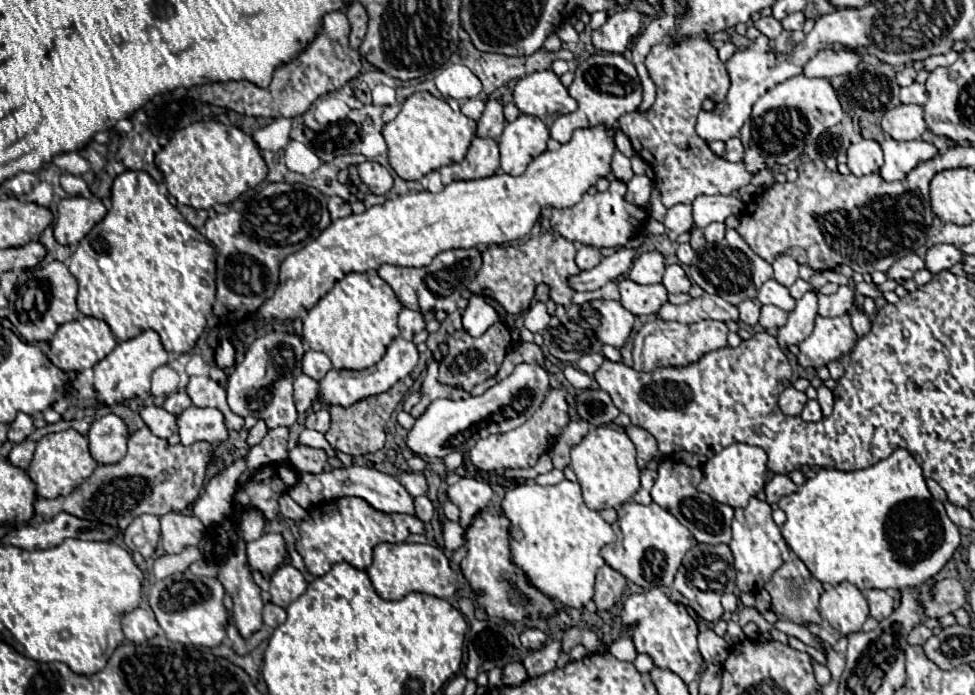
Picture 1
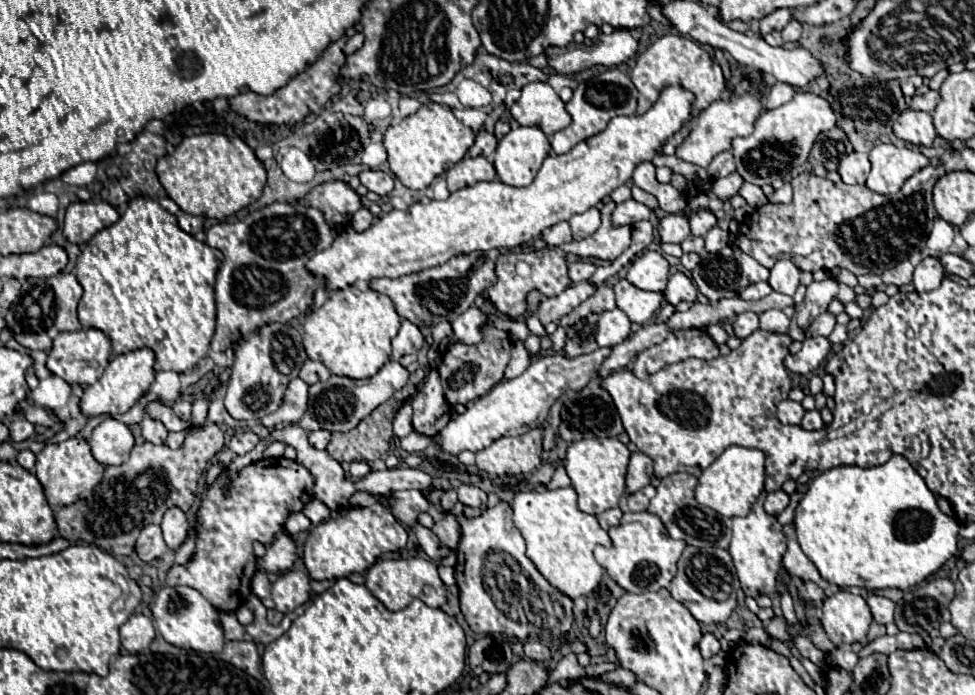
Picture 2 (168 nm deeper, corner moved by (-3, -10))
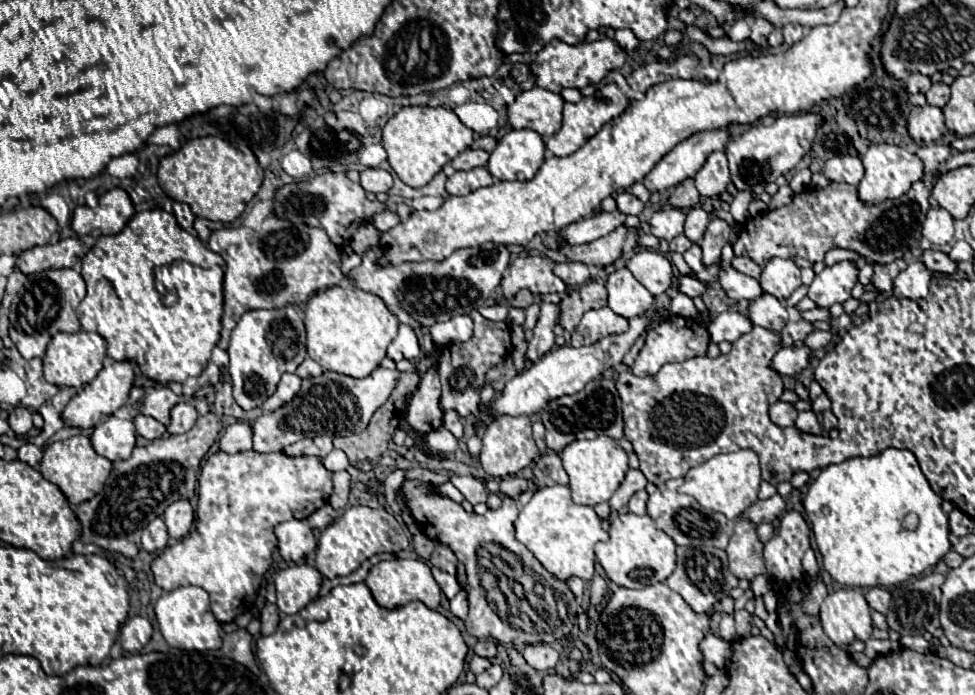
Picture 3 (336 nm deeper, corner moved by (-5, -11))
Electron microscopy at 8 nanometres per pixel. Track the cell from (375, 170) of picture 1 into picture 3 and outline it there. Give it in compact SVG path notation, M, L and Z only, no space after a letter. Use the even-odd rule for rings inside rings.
M364 169L360 173L360 185L368 193L386 193L392 187L392 175L384 169Z

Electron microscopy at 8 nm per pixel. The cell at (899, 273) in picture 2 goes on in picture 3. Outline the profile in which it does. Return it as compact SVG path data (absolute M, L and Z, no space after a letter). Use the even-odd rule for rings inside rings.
M896 259L896 261L892 261L892 263L886 263L886 265L874 265L874 275L872 275L872 287L876 289L876 291L890 291L890 287L892 287L892 279L900 273L900 271L904 271L904 267L906 267L906 261L904 259Z

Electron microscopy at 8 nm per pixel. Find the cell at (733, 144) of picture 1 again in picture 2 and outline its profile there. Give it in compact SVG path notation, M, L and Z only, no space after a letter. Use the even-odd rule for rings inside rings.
M720 152L708 166L708 176L718 178L718 176L728 176L736 170L734 164L734 154L732 152Z

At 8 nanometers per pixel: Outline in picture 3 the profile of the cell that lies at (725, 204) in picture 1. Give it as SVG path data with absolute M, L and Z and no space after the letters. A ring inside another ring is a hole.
M692 207L686 211L686 223L684 223L684 235L698 243L706 231L706 225L708 225L708 215L702 207Z

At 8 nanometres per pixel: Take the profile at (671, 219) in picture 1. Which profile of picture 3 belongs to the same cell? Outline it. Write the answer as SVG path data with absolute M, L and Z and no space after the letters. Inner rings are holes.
M676 207L660 209L650 219L652 235L656 235L658 239L672 241L676 235L680 235L684 231L684 219L686 219L686 215Z

